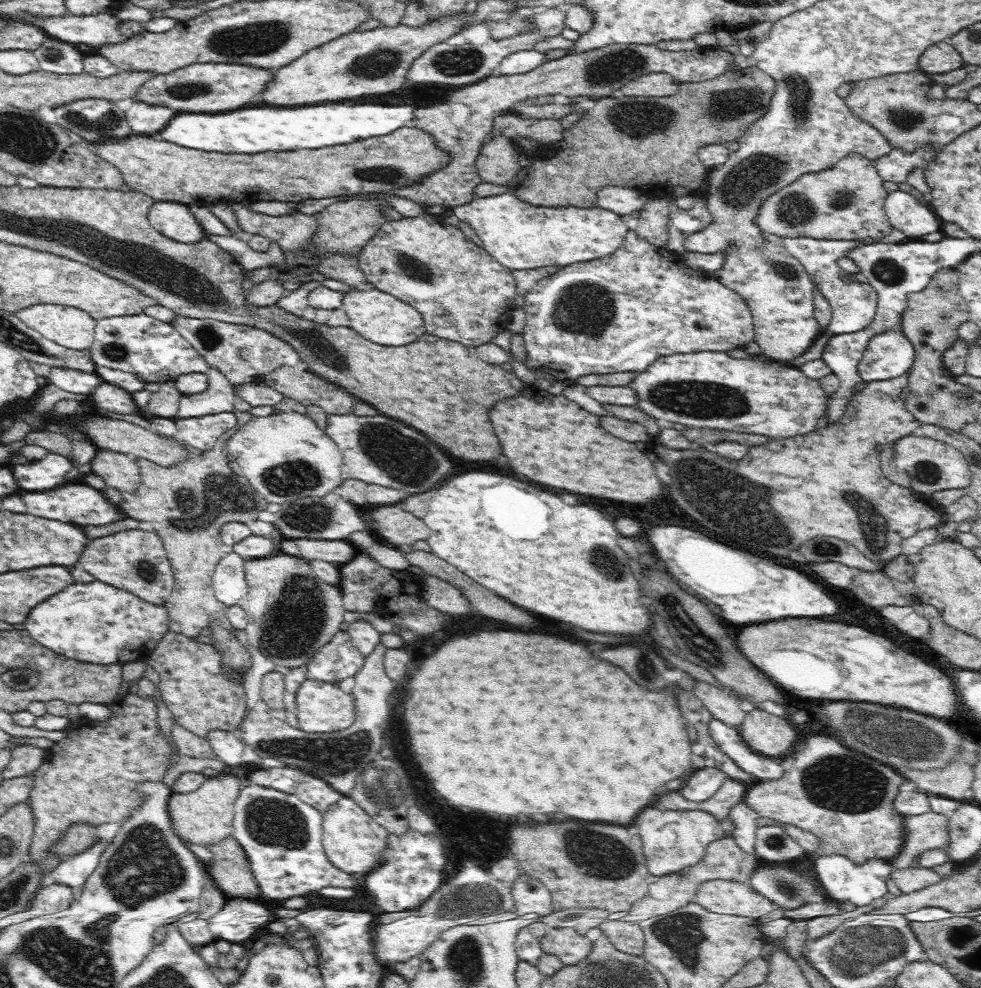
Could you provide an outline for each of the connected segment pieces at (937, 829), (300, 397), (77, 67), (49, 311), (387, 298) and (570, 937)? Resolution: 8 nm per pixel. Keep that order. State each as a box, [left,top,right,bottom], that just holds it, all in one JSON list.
[[890,811,950,870],[257,366,358,415],[34,38,85,74],[14,304,97,349],[341,288,427,346],[540,927,593,965]]

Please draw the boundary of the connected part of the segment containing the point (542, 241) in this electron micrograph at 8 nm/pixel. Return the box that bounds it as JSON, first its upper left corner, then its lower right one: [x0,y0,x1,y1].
[454,191,629,270]

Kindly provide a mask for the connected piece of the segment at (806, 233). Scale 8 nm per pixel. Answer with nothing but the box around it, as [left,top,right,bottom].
[753,154,892,240]

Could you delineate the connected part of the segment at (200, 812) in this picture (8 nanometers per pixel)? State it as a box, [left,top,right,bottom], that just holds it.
[168,772,245,846]

